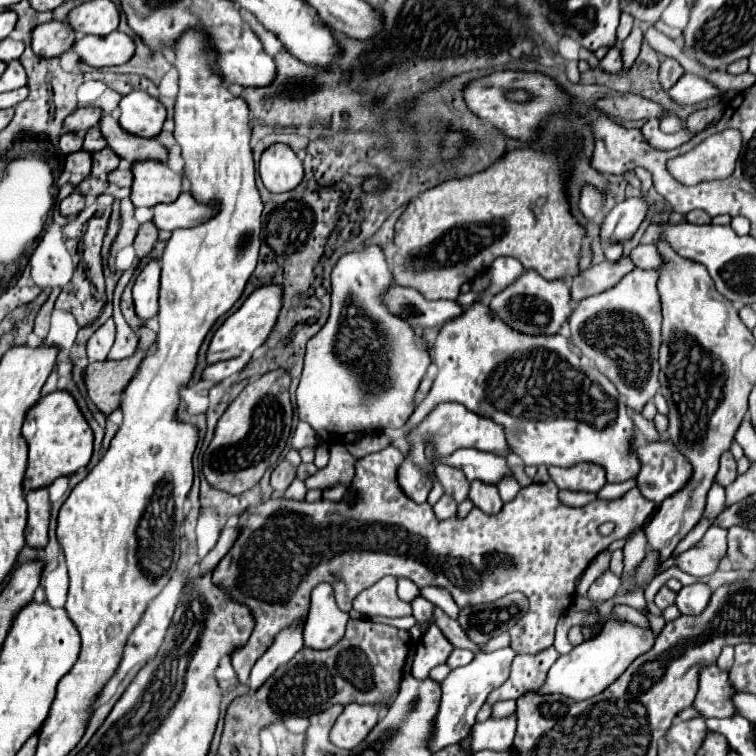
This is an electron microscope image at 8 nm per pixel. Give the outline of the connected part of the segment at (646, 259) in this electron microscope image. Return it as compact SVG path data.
M652 244L652 246L636 246L632 252L630 252L630 258L634 260L636 268L660 268L660 264L664 264L664 260L660 258L658 254L658 248Z

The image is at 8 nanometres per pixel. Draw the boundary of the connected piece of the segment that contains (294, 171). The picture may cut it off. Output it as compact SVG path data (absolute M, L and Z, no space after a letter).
M274 144L260 158L260 176L264 186L274 192L288 192L304 178L304 168L290 146Z

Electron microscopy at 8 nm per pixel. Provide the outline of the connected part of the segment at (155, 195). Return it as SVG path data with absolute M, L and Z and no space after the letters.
M144 160L132 166L132 202L134 206L154 208L156 204L170 204L182 194L182 174L170 170L164 162Z

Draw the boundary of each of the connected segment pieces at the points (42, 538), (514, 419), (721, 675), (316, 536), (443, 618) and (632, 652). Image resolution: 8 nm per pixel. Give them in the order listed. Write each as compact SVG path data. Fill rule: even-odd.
M46 488L30 490L26 494L28 502L28 526L26 544L32 548L44 548L48 542L48 522L50 522L50 498Z
M476 302L462 316L442 326L434 344L434 362L440 368L438 376L428 392L428 400L424 398L418 404L406 424L406 430L418 426L436 404L460 402L470 412L502 424L510 452L518 454L524 464L574 466L578 462L594 462L606 468L608 482L624 482L638 476L640 462L632 450L634 422L624 400L604 374L600 374L594 366L584 366L580 362L580 356L570 350L570 342L562 334L524 336L496 318L486 304Z
M716 664L700 666L700 688L694 700L694 708L702 712L704 718L730 718L736 716L738 710L732 704L736 694L734 684L726 670L718 668Z
M394 446L358 460L356 476L350 484L350 488L358 492L356 504L328 500L318 500L310 504L304 500L296 502L282 498L266 500L254 508L248 508L240 516L240 538L230 548L230 552L220 560L212 580L216 584L224 584L230 596L240 604L246 604L256 618L254 632L246 646L232 652L232 666L242 684L248 682L254 662L268 650L274 636L282 628L290 626L296 618L308 614L310 592L320 580L326 580L334 586L338 608L344 612L352 610L352 600L362 590L374 586L384 576L410 578L418 588L424 586L446 588L458 606L494 602L512 590L520 590L526 594L530 608L528 616L522 618L520 624L516 624L510 630L512 636L510 646L518 654L536 654L540 650L546 650L554 642L554 628L558 618L570 608L574 600L576 580L582 576L588 564L614 540L630 536L632 532L642 528L650 518L652 510L656 508L656 504L644 500L638 488L628 490L622 498L616 500L596 498L594 502L582 508L570 508L560 502L556 484L548 480L546 484L532 484L522 488L518 496L512 502L504 504L504 508L496 516L488 516L482 510L472 508L472 512L464 520L458 520L454 516L450 520L440 522L434 518L430 504L416 504L402 494L396 482L396 472L398 466L402 464L400 460L404 460L404 456ZM604 522L616 524L610 536L602 536L598 532L598 526Z
M436 608L434 618L436 618L436 626L444 632L444 636L446 636L456 648L468 648L468 650L472 650L474 654L482 652L478 644L474 644L472 640L466 638L466 632L460 628L460 624L458 624L456 620L448 618L444 612L440 612L440 608Z
M606 622L602 632L588 642L582 642L576 646L570 654L560 656L544 682L538 694L562 694L572 700L588 700L596 694L600 694L604 688L608 688L638 656L648 652L654 644L656 636L650 630L642 630L630 622L626 624L616 624L616 622Z

